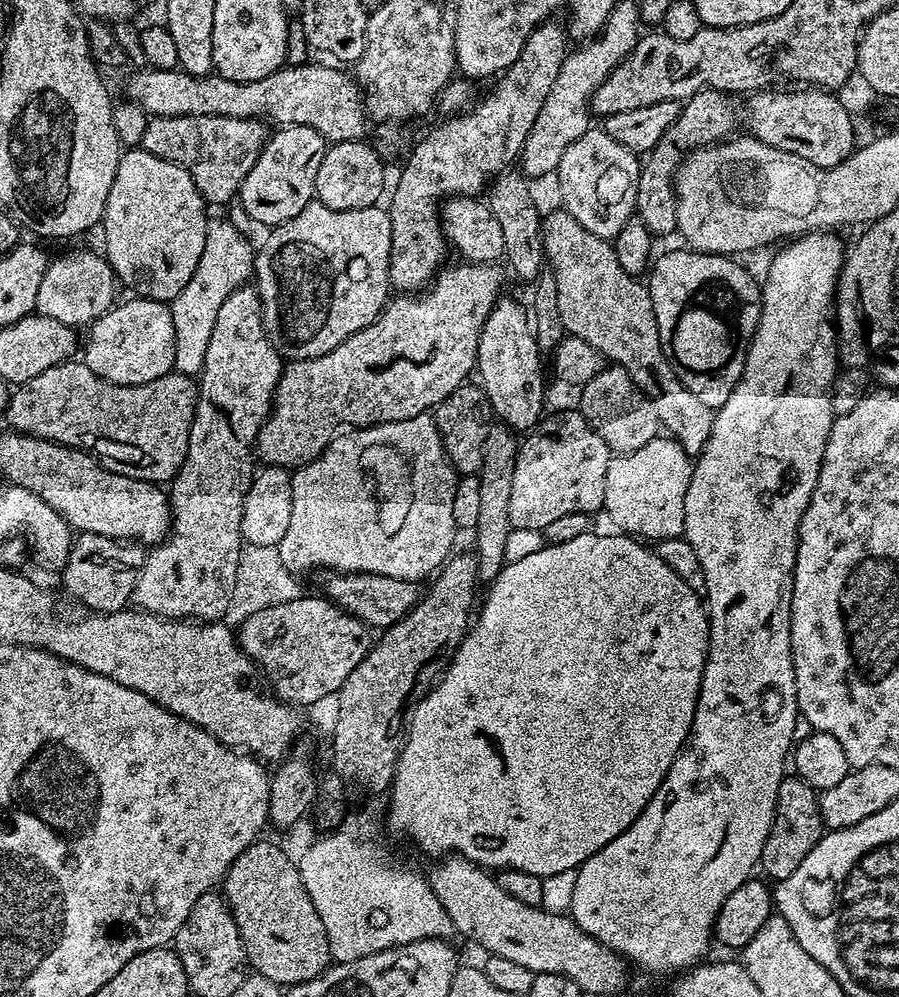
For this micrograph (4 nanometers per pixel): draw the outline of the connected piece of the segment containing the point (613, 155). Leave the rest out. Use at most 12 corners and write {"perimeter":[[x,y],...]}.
{"perimeter":[[603,127],[566,146],[563,211],[615,241],[641,163]]}

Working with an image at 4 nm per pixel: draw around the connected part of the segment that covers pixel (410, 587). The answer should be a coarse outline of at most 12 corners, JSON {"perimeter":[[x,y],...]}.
{"perimeter":[[369,572],[324,575],[323,595],[372,630],[420,601],[417,581]]}

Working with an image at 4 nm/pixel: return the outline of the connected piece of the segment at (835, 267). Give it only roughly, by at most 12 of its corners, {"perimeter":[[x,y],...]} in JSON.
{"perimeter":[[785,243],[686,490],[692,733],[576,869],[660,976],[757,871],[797,739],[796,543],[846,244]]}

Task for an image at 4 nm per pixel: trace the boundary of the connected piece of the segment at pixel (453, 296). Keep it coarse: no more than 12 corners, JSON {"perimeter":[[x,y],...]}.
{"perimeter":[[445,267],[291,361],[255,451],[303,468],[345,426],[423,416],[473,375],[504,284]]}

